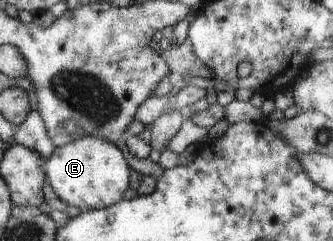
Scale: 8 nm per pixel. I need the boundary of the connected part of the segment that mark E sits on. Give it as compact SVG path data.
M82 136L66 146L55 147L46 159L46 180L65 204L81 211L106 209L118 203L129 186L129 166L121 150L111 141Z

